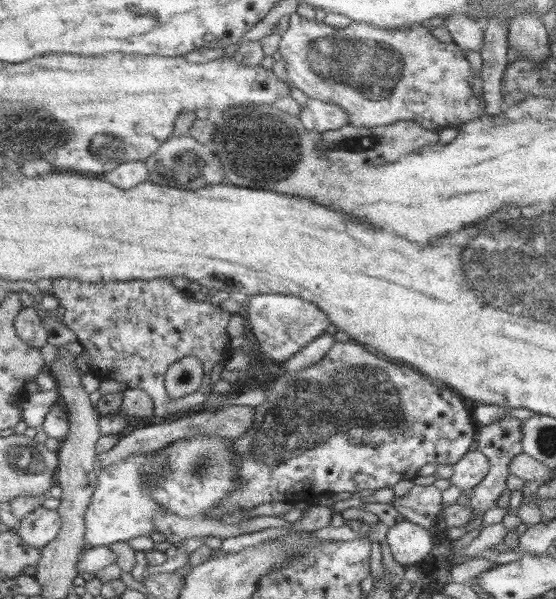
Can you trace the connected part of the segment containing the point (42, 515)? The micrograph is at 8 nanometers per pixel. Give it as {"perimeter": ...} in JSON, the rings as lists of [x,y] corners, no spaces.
{"perimeter":[[[40,506],[21,520],[18,533],[26,544],[44,548],[55,542],[63,527],[63,519],[57,509],[45,509]]]}

